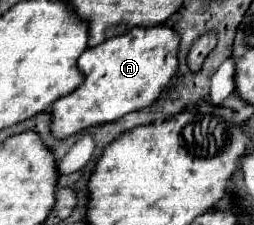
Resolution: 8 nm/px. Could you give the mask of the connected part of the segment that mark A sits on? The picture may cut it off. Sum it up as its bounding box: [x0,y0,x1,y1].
[50,25,178,139]

